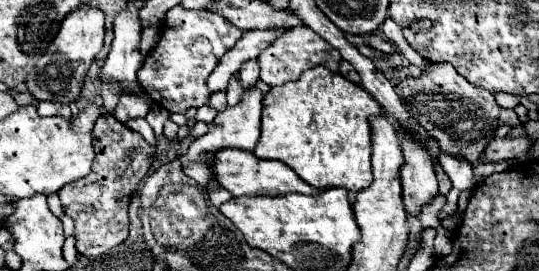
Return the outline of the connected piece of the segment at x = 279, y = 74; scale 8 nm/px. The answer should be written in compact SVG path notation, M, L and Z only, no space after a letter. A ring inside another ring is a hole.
M299 25L289 29L283 37L279 37L271 47L267 47L265 51L261 51L259 55L259 65L261 65L261 81L275 87L275 85L283 85L287 81L297 81L301 77L303 71L313 69L317 65L327 67L331 73L339 73L339 63L343 59L339 57L339 51L331 45L327 45L327 41L323 41L323 37L319 37L317 33L311 33L311 29L307 29L307 25Z

